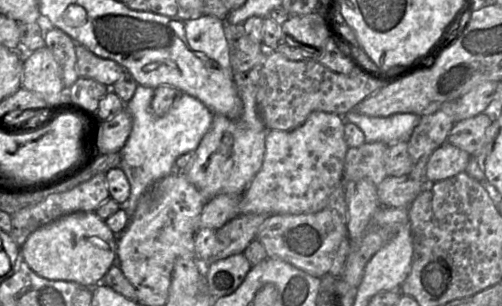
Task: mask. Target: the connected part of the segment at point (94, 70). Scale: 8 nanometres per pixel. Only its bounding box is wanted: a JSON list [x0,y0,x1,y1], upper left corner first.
[76,44,123,86]

